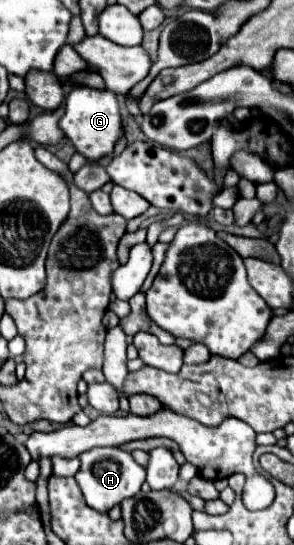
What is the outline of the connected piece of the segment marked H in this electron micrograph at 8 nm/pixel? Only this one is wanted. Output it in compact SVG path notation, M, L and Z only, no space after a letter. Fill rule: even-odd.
M110 446L110 448L92 448L82 452L80 456L80 470L76 472L76 482L82 488L82 494L86 498L86 504L94 510L100 512L108 512L114 504L120 504L124 498L136 494L146 478L146 472L140 464L134 462L134 458L130 456L130 452L120 450L118 446Z

